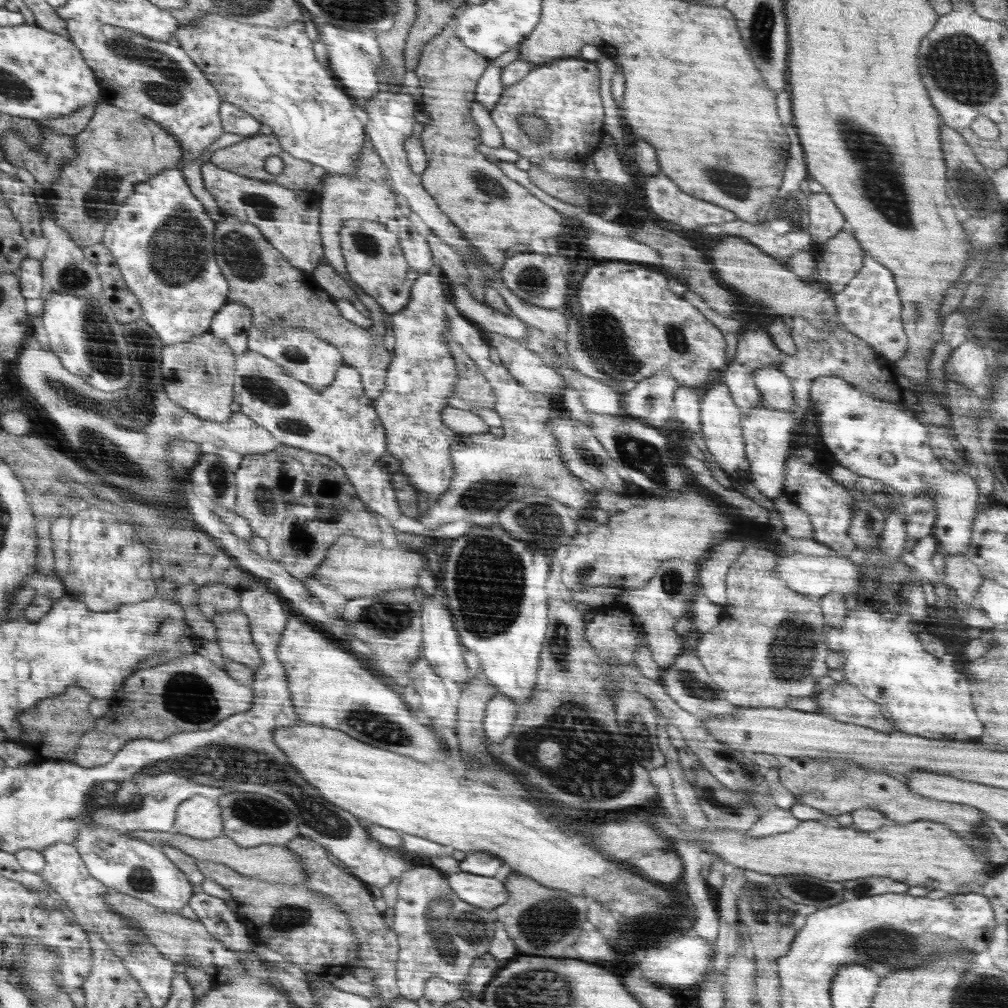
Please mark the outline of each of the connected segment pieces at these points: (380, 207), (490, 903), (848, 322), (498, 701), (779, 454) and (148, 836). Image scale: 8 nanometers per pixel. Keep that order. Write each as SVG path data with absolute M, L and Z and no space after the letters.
M370 139L364 142L363 149L359 158L357 158L357 168L350 175L327 174L323 179L323 190L317 195L322 199L322 217L321 217L321 233L323 244L323 259L326 259L332 267L342 275L343 279L348 282L352 289L358 293L359 299L370 312L370 319L376 328L386 330L384 317L386 313L383 308L372 298L357 286L350 278L347 271L347 263L344 261L342 248L338 243L340 229L343 228L345 221L352 219L365 219L371 222L386 223L389 220L396 220L400 215L397 210L394 200L394 192L392 188L384 185L384 176L380 172L380 166L383 164L383 159L380 158L375 146L370 142Z
M459 871L447 874L450 886L464 899L484 910L492 911L497 906L503 905L510 896L506 885L494 876L485 877Z
M867 255L863 258L863 268L844 290L833 296L836 311L838 311L836 312L837 322L858 338L864 339L883 357L895 362L905 355L908 346L901 320L902 308L898 289L894 284L892 272L886 266L872 256Z
M494 696L488 706L486 706L486 716L484 716L483 728L486 732L487 740L500 744L513 728L514 722L514 702L510 698L504 700L504 696Z
M765 401L760 407L746 410L741 415L741 425L746 447L746 456L751 465L751 483L769 499L784 496L783 486L786 472L786 457L788 457L788 444L790 434L794 431L791 414L774 410Z
M146 829L133 831L131 838L140 838L144 842L156 845L169 844L195 860L207 859L210 862L222 862L230 866L232 870L239 871L240 874L250 875L252 878L264 879L268 882L291 882L297 884L304 882L308 877L300 865L299 856L293 854L285 845L261 844L255 847L244 848L238 846L231 838L223 835L218 838L204 840L202 838L192 838L186 834L178 834L172 831L147 831Z

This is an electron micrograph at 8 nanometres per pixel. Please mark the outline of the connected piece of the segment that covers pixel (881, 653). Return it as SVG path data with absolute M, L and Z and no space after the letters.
M865 600L860 602L862 604L848 611L844 624L836 628L828 628L828 646L832 646L832 652L844 652L844 664L841 669L845 682L860 688L861 694L866 698L872 698L872 702L880 704L886 712L890 712L896 728L902 730L902 733L948 741L978 738L984 732L984 726L976 718L966 676L956 672L952 666L946 666L932 654L924 652L918 638L908 630L911 622L908 622L906 616L886 620L882 612L878 614L872 610L872 606L864 604Z

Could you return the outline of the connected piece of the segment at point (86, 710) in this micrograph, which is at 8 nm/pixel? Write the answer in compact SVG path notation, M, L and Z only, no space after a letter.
M71 686L66 693L40 701L34 706L33 711L24 712L20 717L20 724L24 726L24 736L18 743L34 754L34 762L30 764L71 762L73 758L69 756L75 754L82 737L96 725L95 716L91 714L91 704L94 701L92 694L88 694L88 690L82 690L82 686Z

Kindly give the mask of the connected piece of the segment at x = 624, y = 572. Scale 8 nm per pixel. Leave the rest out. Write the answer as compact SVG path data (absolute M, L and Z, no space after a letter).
M701 489L700 492L682 492L682 496L677 496L676 498L664 498L663 500L652 500L650 504L642 504L640 508L631 508L628 510L626 508L626 512L620 512L620 514L616 514L616 516L610 516L607 524L596 524L594 526L594 530L590 528L590 534L585 534L588 541L586 542L586 546L579 546L575 543L570 544L570 546L576 546L576 550L572 550L566 558L564 558L564 564L562 564L562 584L564 586L568 586L569 590L577 590L586 588L594 588L595 586L608 586L608 587L618 587L625 586L629 589L634 588L642 588L646 583L648 583L652 577L659 570L659 566L663 564L664 561L668 561L671 558L683 558L683 559L695 559L696 557L701 557L704 554L704 550L708 550L708 548L712 548L712 538L716 536L716 534L720 534L720 532L726 532L726 530L730 530L732 528L732 518L728 518L728 516L720 516L722 512L718 512L718 506L714 504L714 496L708 496L708 494L702 494L702 492L706 492L706 490Z

